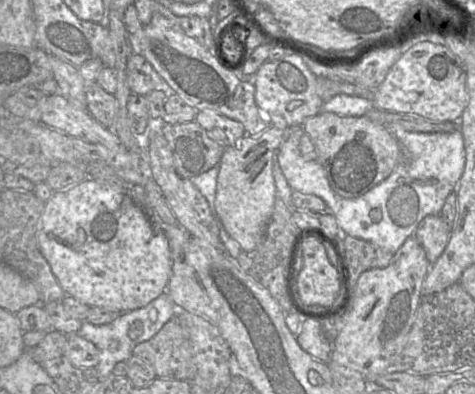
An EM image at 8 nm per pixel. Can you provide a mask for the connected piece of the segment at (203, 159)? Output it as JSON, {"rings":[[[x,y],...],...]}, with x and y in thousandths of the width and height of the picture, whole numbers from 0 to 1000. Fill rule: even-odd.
{"rings":[[[411,307],[341,315],[339,332],[364,391],[373,437],[406,452],[459,421],[472,373]]]}

